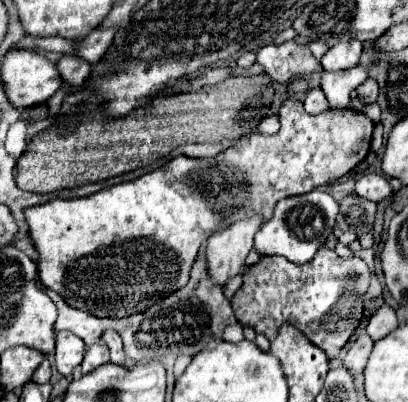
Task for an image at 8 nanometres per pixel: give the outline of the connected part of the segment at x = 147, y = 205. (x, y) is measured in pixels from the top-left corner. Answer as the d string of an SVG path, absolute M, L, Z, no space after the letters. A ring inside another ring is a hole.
M286 100L278 116L280 130L274 136L252 134L250 138L238 140L226 148L226 152L216 160L176 156L168 164L136 180L104 188L92 196L68 200L54 198L40 206L26 208L24 218L38 252L36 266L42 286L58 292L68 306L88 310L100 318L124 318L144 312L188 282L196 254L212 232L252 214L262 214L266 220L278 200L304 194L352 172L370 152L374 122L364 116L364 112L352 108L330 108L312 116L302 108L300 100Z

